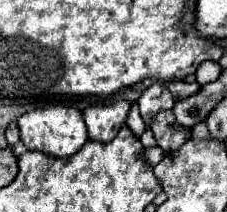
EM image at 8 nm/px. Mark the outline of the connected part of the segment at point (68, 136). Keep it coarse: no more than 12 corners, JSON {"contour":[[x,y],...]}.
{"contour":[[50,105],[18,119],[28,151],[72,157],[88,141],[76,107]]}

